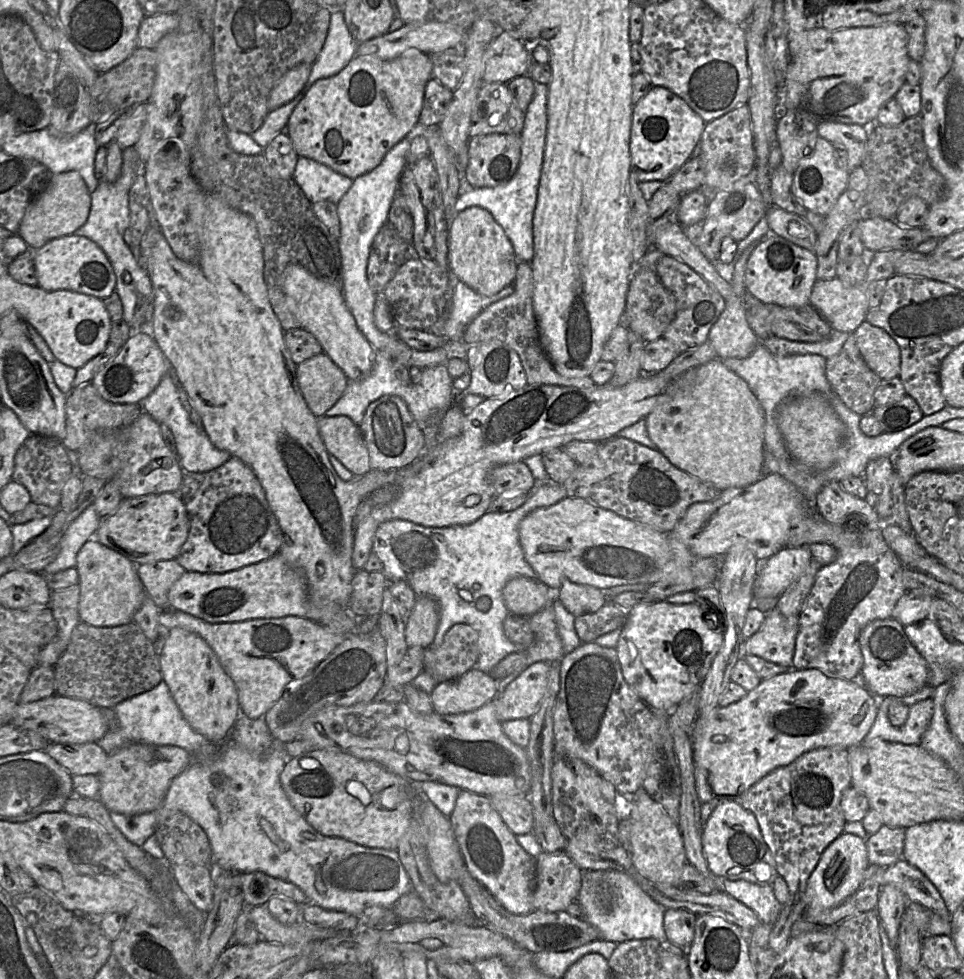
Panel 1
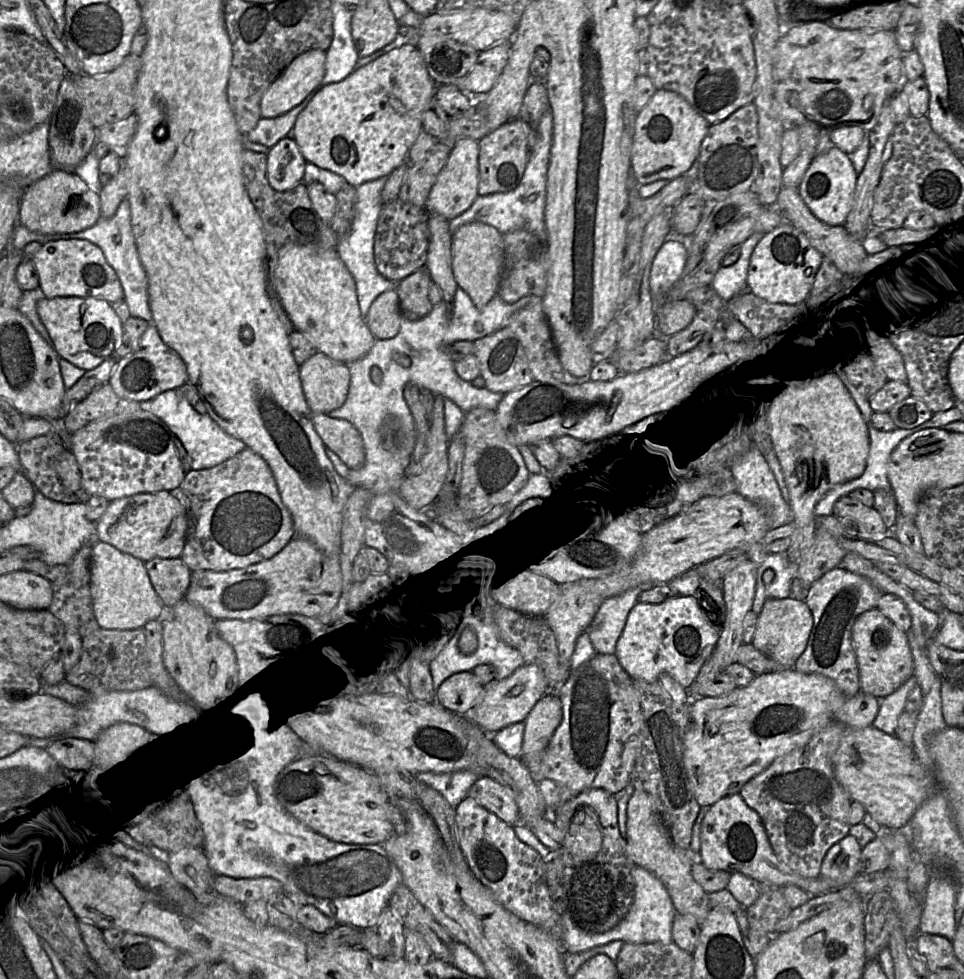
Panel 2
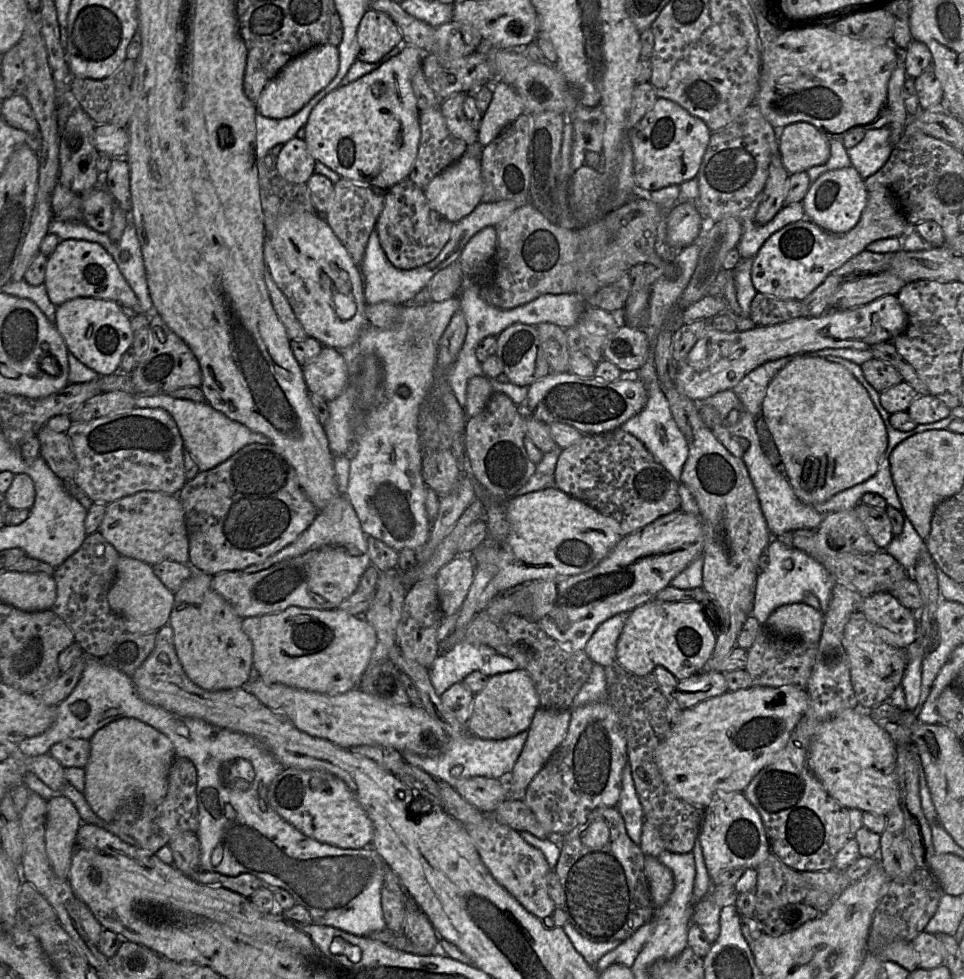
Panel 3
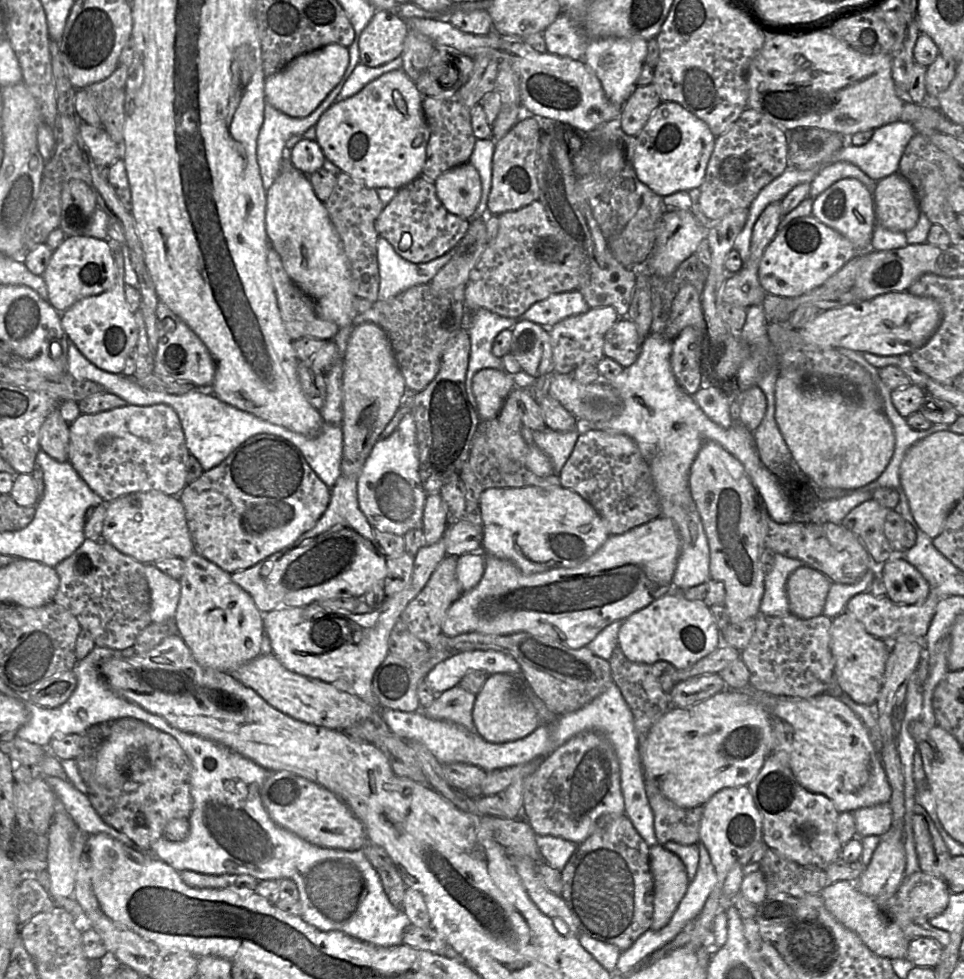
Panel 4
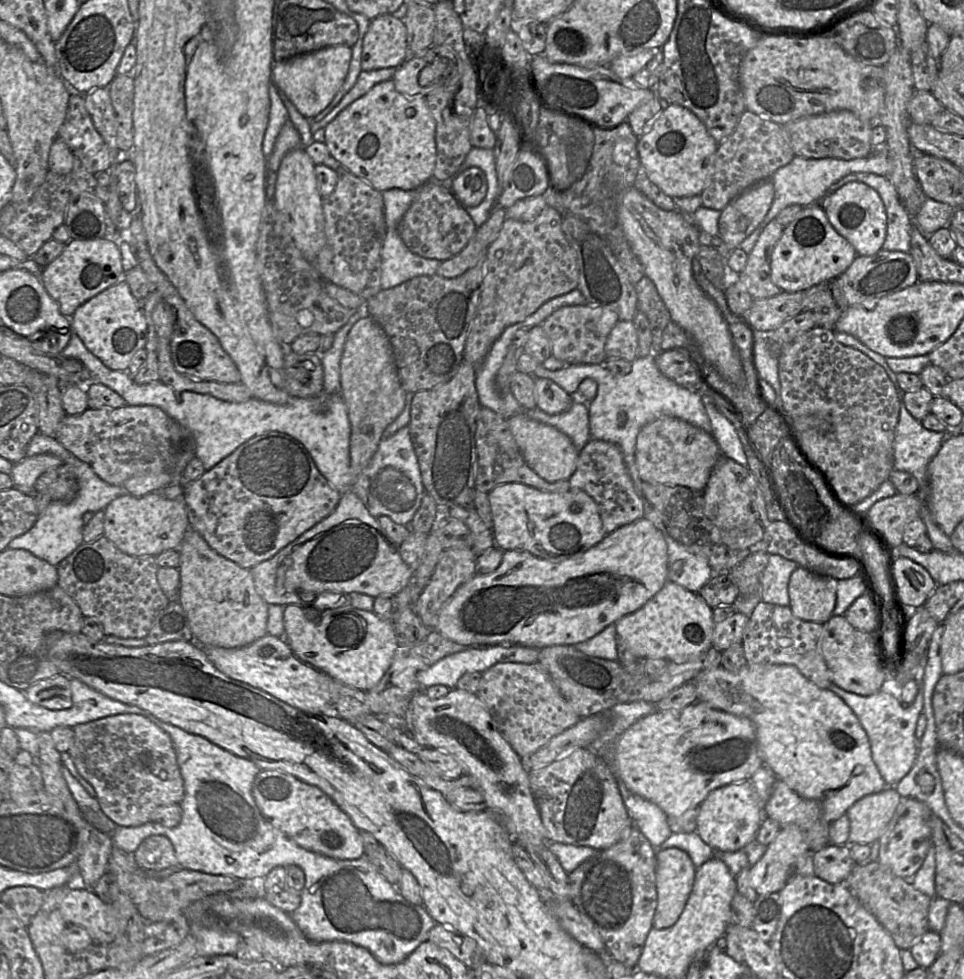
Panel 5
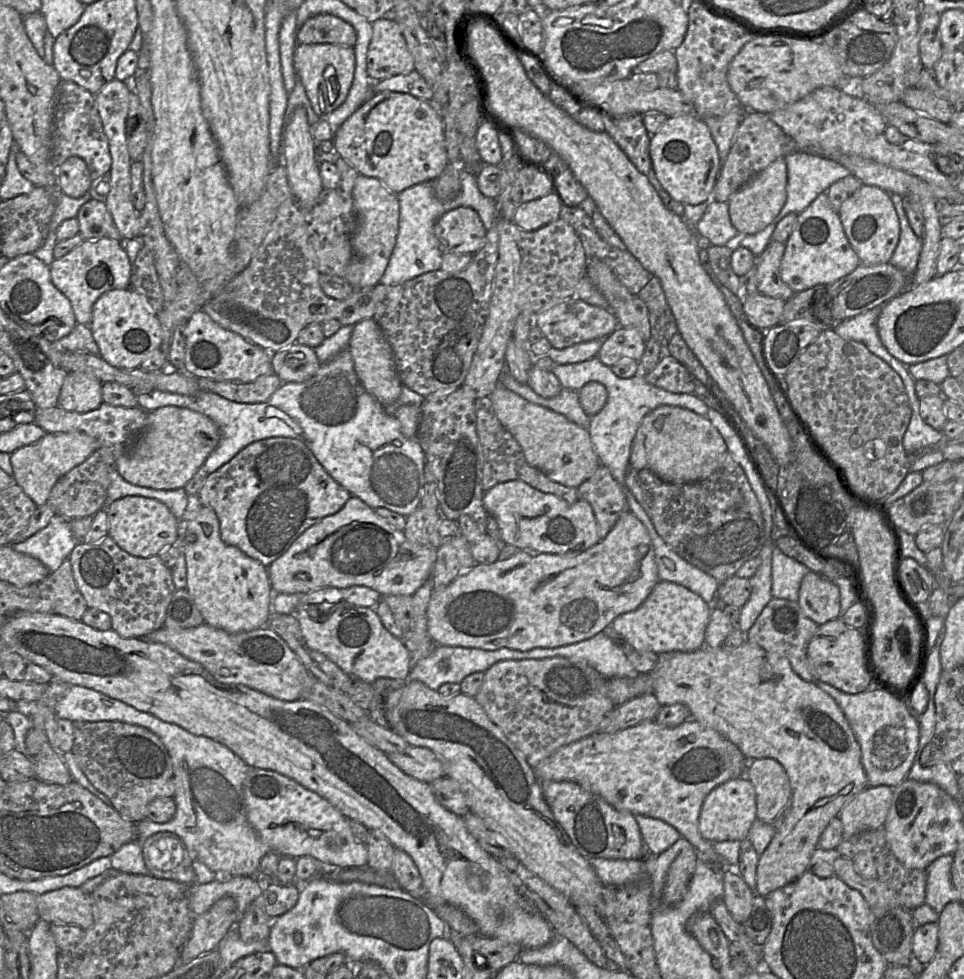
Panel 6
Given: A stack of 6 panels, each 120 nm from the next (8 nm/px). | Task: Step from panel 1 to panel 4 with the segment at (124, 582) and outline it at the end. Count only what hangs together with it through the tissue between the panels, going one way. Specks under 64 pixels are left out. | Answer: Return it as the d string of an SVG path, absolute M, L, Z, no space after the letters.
M145 564L144 574L150 591L152 623L173 618L180 599L180 581L161 572L154 564Z

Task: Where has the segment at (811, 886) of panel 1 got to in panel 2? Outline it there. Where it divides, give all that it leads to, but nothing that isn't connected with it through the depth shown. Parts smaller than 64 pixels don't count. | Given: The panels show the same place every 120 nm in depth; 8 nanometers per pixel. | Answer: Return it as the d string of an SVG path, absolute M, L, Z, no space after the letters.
M849 833L827 851L819 876L838 885L848 885L858 874L861 852L862 847L857 839Z

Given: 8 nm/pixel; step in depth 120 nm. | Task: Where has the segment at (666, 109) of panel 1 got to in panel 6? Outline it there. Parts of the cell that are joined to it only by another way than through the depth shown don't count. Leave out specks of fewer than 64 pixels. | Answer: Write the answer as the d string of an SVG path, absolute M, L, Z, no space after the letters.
M694 114L668 117L662 127L651 135L649 153L657 179L674 200L691 205L711 200L720 171L720 158L709 127L699 117Z

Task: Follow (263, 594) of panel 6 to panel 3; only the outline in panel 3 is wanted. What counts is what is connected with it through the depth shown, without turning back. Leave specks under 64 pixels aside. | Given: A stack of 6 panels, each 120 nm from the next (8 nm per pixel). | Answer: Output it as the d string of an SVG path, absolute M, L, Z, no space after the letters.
M193 570L191 577L175 593L168 625L173 630L173 641L177 656L189 679L207 691L220 691L246 687L253 676L253 647L242 629L242 619L212 586L212 576Z

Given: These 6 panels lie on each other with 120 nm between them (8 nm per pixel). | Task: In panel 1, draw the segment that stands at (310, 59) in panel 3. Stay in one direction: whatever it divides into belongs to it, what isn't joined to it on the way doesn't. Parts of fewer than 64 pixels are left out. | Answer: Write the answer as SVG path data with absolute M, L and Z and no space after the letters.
M299 64L287 71L269 94L267 101L269 111L291 101L306 84L310 72L310 64Z

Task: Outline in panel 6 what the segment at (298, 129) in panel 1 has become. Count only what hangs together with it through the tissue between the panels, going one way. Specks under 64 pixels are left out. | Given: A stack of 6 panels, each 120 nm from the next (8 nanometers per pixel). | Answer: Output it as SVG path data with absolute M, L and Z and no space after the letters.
M385 90L374 93L335 132L333 144L359 175L377 178L398 194L413 185L433 181L448 164L443 121L432 103L411 94Z

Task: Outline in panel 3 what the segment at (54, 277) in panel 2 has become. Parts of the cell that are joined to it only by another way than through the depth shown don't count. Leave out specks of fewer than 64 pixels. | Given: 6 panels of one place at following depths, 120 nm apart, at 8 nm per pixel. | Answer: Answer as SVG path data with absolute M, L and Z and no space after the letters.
M77 239L61 240L47 257L43 284L50 301L55 306L78 297L92 297L125 304L133 308L135 314L147 315L137 296L120 273L113 257L96 242Z

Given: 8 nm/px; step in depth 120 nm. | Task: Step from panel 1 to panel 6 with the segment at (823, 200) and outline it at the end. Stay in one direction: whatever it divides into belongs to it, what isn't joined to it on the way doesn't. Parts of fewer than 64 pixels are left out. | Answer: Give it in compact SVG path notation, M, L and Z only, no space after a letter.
M863 185L842 203L838 214L845 234L862 263L880 265L890 262L899 242L900 225L887 192L876 186Z

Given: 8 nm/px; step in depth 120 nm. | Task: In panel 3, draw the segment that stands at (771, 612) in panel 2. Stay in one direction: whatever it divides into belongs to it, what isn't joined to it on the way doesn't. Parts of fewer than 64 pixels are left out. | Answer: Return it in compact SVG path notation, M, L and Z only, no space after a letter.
M799 602L776 608L763 627L779 636L795 637L809 644L818 644L822 625L823 613Z

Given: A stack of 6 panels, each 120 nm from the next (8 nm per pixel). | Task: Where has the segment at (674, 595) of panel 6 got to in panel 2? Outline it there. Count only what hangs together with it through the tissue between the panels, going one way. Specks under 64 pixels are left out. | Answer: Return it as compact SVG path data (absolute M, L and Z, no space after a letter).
M676 596L659 604L637 602L627 616L614 655L631 679L652 682L658 680L662 673L667 673L682 687L689 689L702 665L713 653L718 636L719 631L709 624L694 596Z

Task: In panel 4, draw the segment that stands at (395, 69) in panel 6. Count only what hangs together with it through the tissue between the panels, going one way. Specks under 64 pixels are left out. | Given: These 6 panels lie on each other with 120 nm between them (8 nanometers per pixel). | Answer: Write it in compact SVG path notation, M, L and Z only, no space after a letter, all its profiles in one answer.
M377 10L359 38L360 63L384 65L402 54L408 25L396 11Z

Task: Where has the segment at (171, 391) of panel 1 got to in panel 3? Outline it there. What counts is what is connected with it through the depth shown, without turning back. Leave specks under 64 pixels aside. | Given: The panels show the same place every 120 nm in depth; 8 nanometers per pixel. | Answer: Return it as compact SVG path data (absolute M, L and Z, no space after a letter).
M168 394L143 396L132 395L138 408L162 408L174 419L184 444L200 471L210 470L225 462L241 448L254 444L270 444L269 439L247 428L245 425L228 418L210 404L175 398Z

